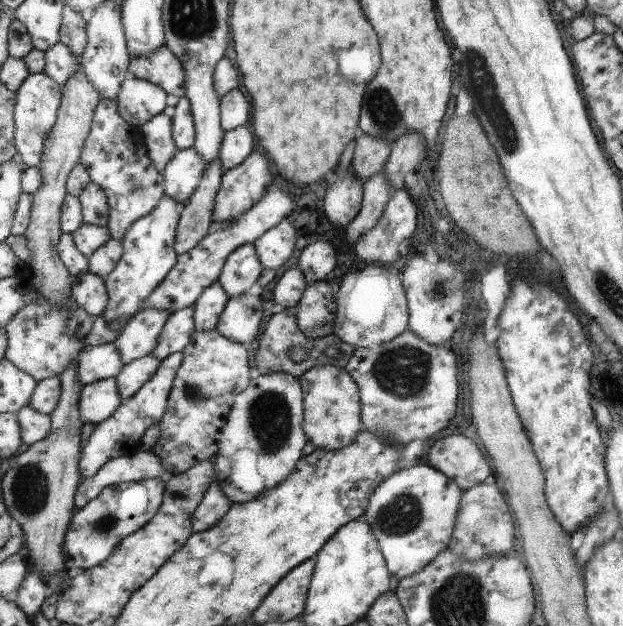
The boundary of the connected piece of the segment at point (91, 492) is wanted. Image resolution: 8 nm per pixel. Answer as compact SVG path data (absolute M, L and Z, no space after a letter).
M154 451L111 459L96 475L83 480L76 497L77 509L84 509L112 485L146 483L154 478L168 482L172 477L172 471L168 471L168 467L164 465L163 457L158 457Z

